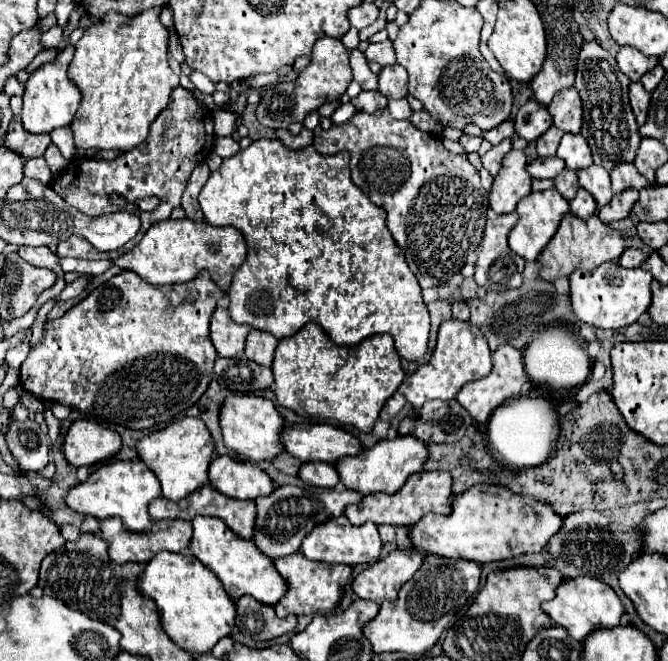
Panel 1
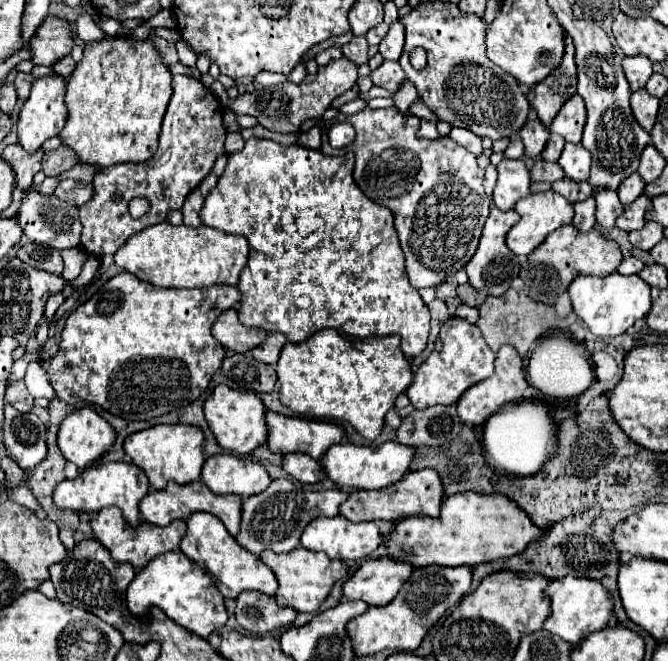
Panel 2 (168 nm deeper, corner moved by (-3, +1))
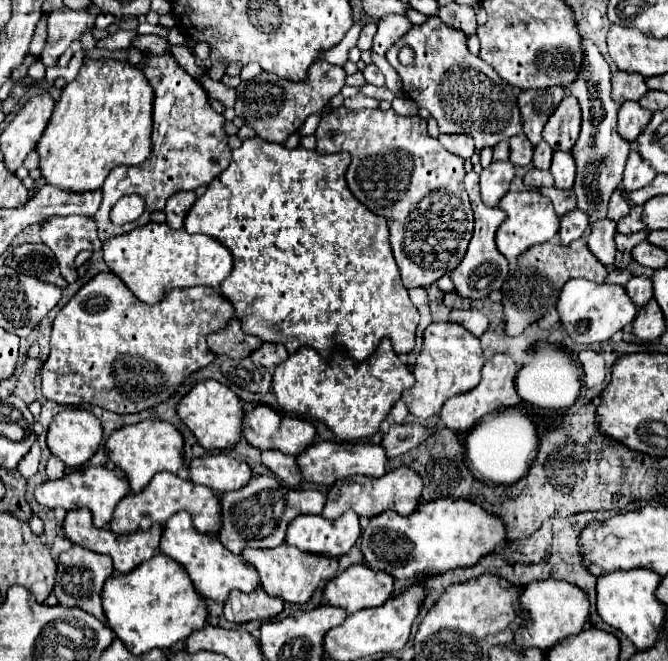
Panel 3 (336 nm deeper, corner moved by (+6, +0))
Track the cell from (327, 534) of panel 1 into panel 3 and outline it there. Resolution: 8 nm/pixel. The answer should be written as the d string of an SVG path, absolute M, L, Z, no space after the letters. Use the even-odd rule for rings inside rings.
M345 512L345 516L337 520L301 514L289 524L285 542L289 546L301 548L303 552L341 558L355 546L359 536L361 526L359 516L355 512Z

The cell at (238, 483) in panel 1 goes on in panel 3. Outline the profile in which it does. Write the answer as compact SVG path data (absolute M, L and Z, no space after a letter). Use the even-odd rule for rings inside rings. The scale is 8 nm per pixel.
M209 454L195 458L189 464L191 482L207 486L215 492L231 492L249 484L253 472L243 460L235 460L229 454Z

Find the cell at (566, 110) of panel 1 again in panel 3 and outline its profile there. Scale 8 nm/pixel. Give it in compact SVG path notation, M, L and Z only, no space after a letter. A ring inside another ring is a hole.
M567 94L549 122L543 128L543 140L551 144L553 150L563 150L569 152L579 136L579 126L581 126L581 110L577 104L577 98Z

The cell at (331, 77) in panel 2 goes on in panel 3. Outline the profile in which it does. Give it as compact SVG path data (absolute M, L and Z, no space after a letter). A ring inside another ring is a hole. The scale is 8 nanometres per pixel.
M325 60L313 62L313 66L307 72L307 80L303 82L291 82L283 80L275 74L261 72L253 80L241 82L235 92L237 92L237 102L235 102L235 114L243 118L247 126L251 126L259 138L267 142L277 142L283 144L289 134L297 132L299 126L305 122L307 116L319 112L333 96L341 92L345 84L345 70L341 66L329 64Z

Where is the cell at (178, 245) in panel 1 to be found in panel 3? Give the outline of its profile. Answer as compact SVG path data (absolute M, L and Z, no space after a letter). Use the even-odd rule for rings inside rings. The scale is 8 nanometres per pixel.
M155 222L105 240L103 254L107 266L125 282L125 286L139 300L147 304L159 302L171 288L219 288L219 284L233 270L233 256L219 240L207 234L189 234L185 230L173 230L167 224Z

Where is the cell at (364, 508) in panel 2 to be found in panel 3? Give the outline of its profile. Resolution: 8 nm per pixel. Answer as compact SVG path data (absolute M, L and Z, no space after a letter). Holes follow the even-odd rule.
M399 466L381 478L355 476L353 480L337 480L337 484L333 484L329 490L327 504L321 512L321 516L327 520L335 520L337 516L345 514L347 510L353 510L359 516L367 516L367 518L373 518L385 510L395 510L401 516L407 516L417 510L419 500L421 500L421 492L423 492L421 476L407 466Z

